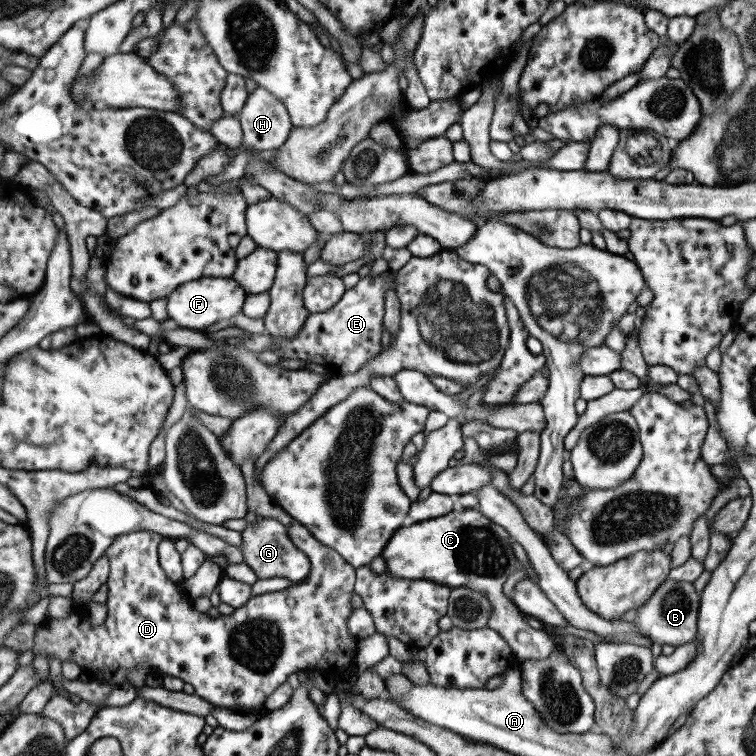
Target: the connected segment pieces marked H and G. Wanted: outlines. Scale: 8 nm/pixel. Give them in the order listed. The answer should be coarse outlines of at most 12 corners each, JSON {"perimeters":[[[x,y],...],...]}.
{"perimeters":[[[259,86],[234,117],[241,149],[277,149],[292,128],[285,105]],[[273,518],[247,524],[242,561],[257,578],[303,580],[310,562]]]}

